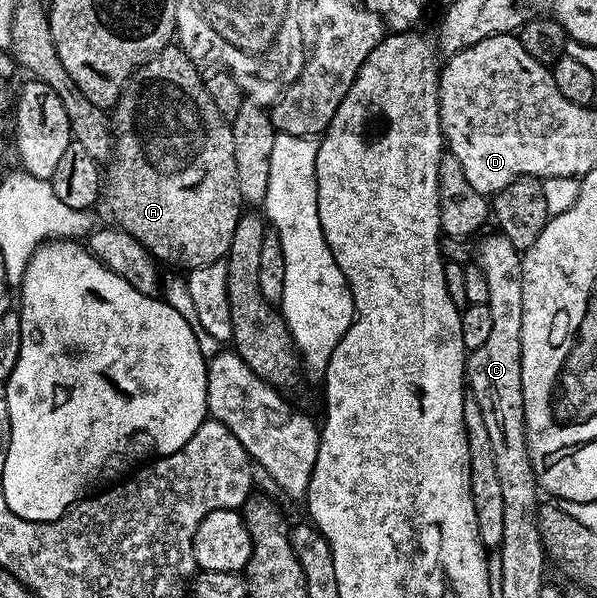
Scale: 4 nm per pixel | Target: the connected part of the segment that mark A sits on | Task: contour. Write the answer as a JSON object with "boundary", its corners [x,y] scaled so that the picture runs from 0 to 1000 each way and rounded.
{"boundary":[[[286,75],[276,79],[268,89],[261,89],[240,112],[233,112],[229,119],[224,120],[223,129],[218,130],[216,139],[211,140],[211,147],[204,151],[204,161],[198,164],[198,171],[191,174],[188,181],[188,211],[191,216],[191,256],[188,264],[183,268],[181,278],[184,281],[176,281],[174,286],[174,326],[184,331],[184,353],[191,358],[189,371],[196,378],[203,380],[204,385],[213,386],[221,396],[228,396],[231,405],[258,428],[260,435],[266,441],[276,443],[280,440],[285,446],[312,446],[313,455],[327,453],[332,446],[340,446],[342,443],[355,443],[365,433],[377,433],[382,416],[389,410],[389,390],[395,390],[395,370],[409,358],[409,341],[405,331],[402,329],[402,309],[395,309],[395,242],[392,241],[392,231],[389,229],[389,211],[369,189],[369,182],[362,182],[362,176],[355,176],[355,162],[348,162],[345,154],[345,142],[340,127],[335,124],[332,127],[333,114],[317,95],[307,89],[305,80],[296,75]]]}

